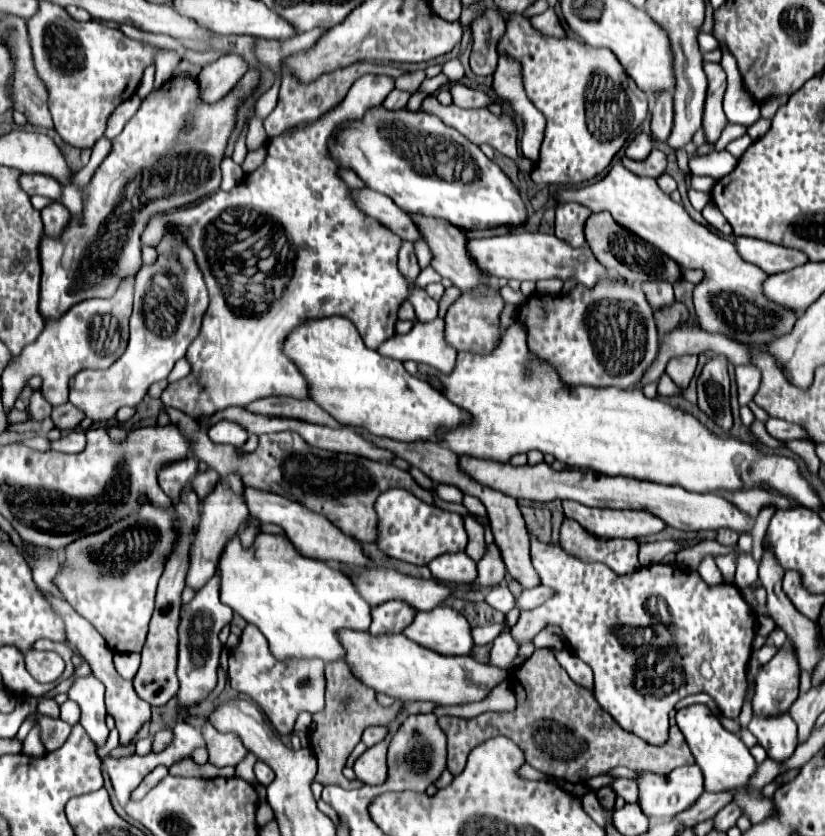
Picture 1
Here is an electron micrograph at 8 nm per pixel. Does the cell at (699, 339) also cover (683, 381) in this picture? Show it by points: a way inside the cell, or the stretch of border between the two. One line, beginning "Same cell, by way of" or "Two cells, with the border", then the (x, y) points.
Two cells, with the border (665, 373), (668, 359), (671, 359), (674, 355), (698, 355)

